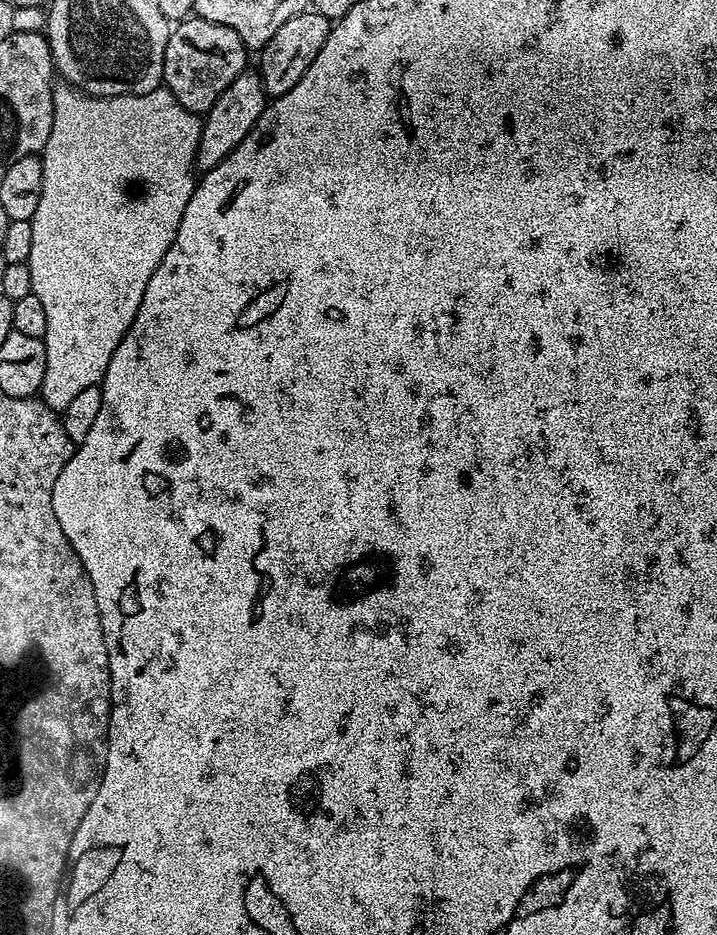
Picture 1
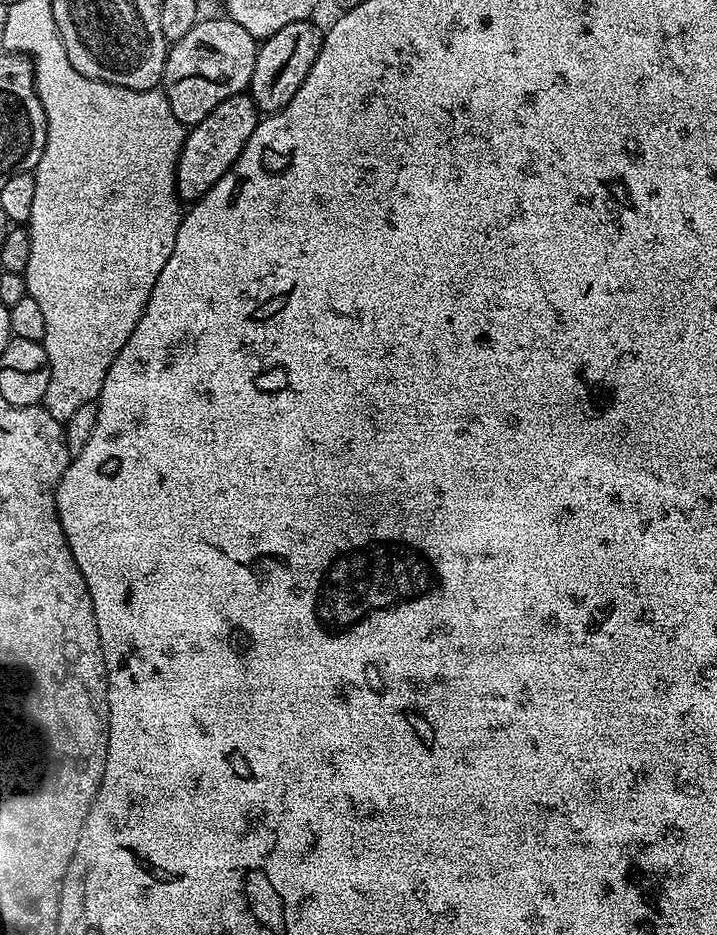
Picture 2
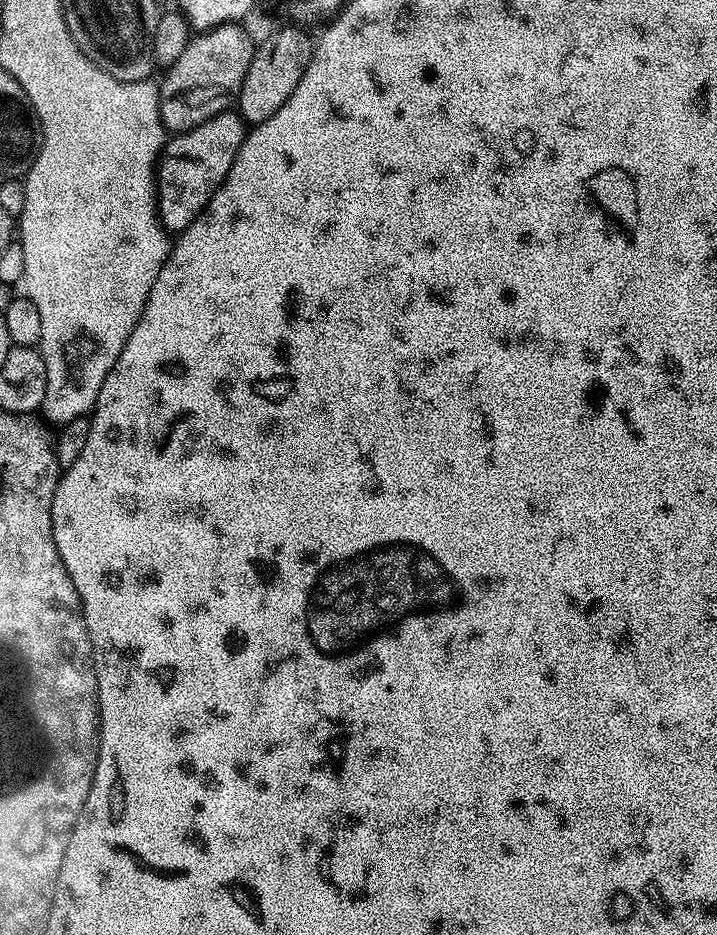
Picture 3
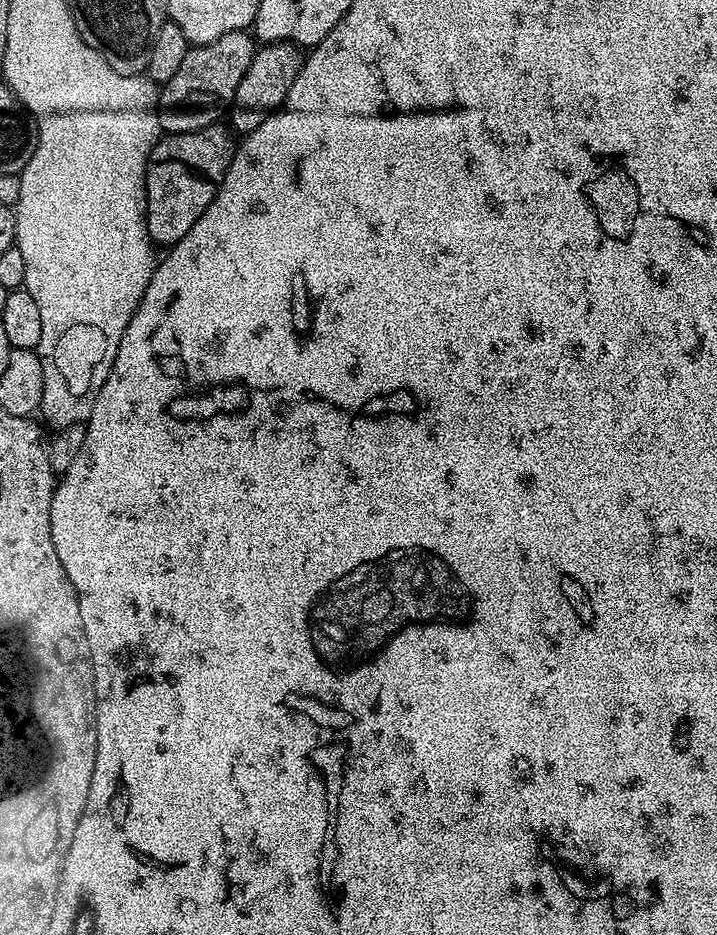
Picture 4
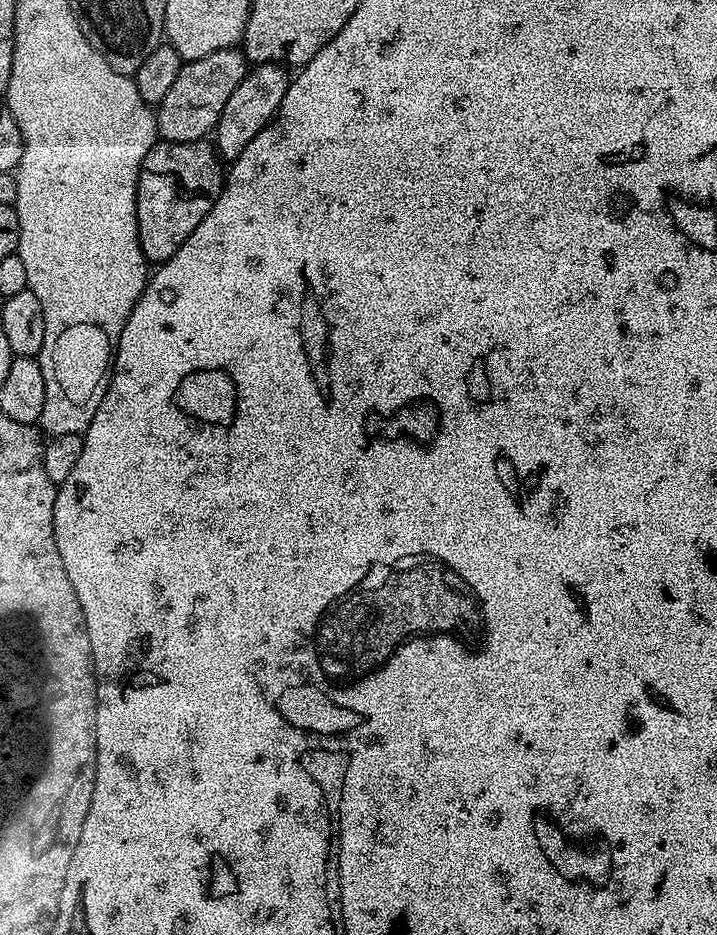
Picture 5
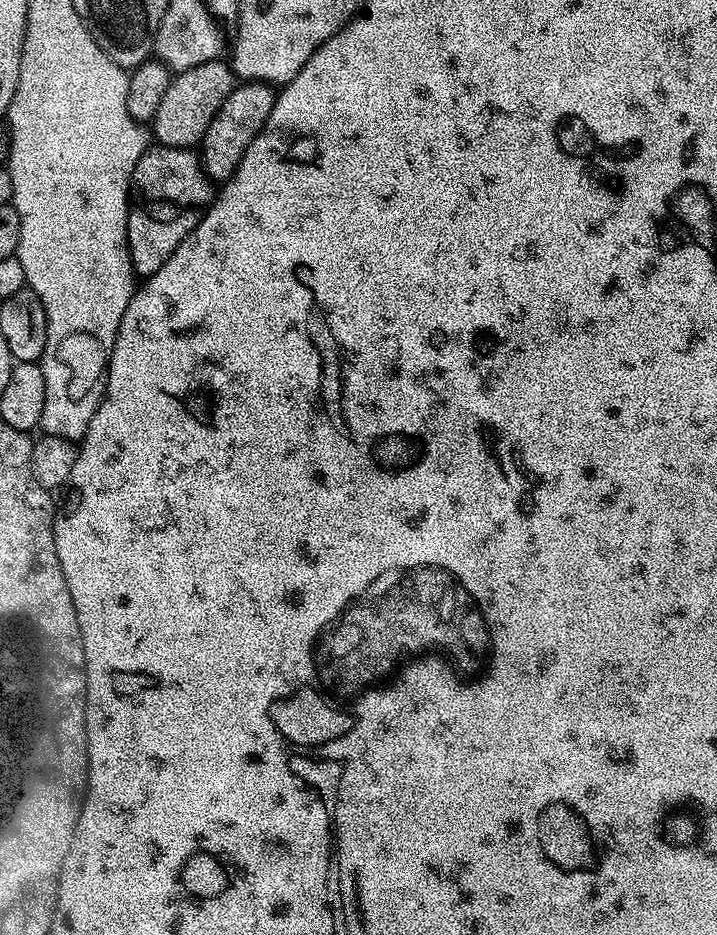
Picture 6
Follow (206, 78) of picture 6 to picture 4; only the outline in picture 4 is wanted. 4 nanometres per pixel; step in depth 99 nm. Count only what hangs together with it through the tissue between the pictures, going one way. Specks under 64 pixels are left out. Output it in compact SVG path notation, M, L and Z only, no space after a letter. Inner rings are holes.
M247 31L231 32L209 44L198 44L189 47L186 58L182 58L182 66L174 73L158 92L158 111L160 127L165 133L193 132L217 123L220 115L227 113L233 107L238 90L238 82L242 82L242 74L250 70L250 62L256 57L258 44Z

